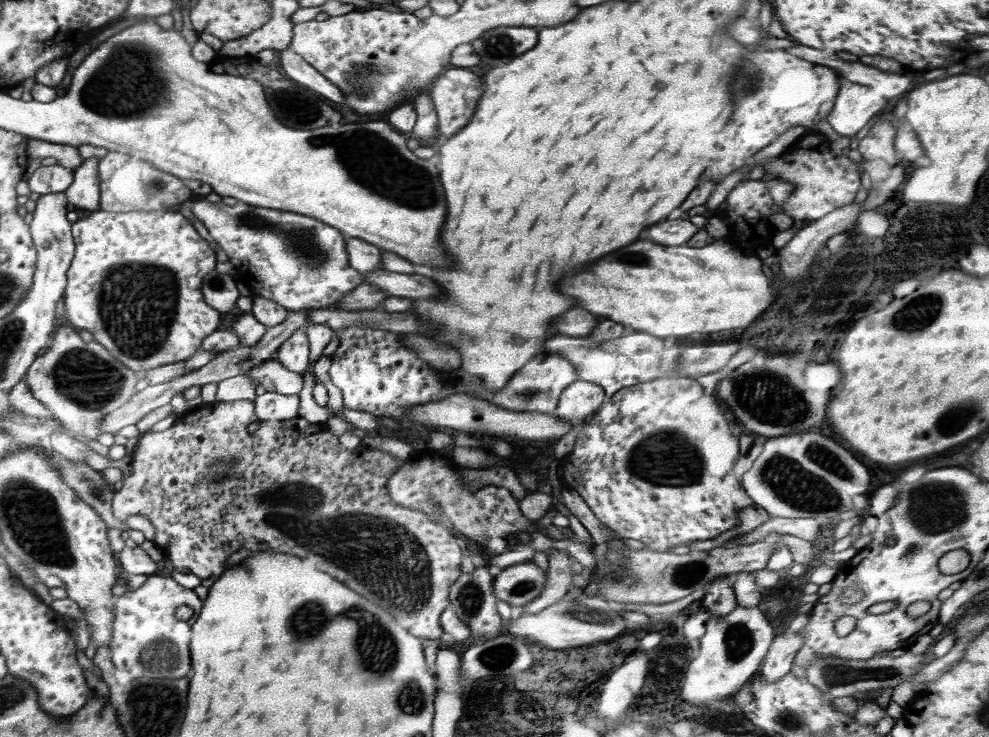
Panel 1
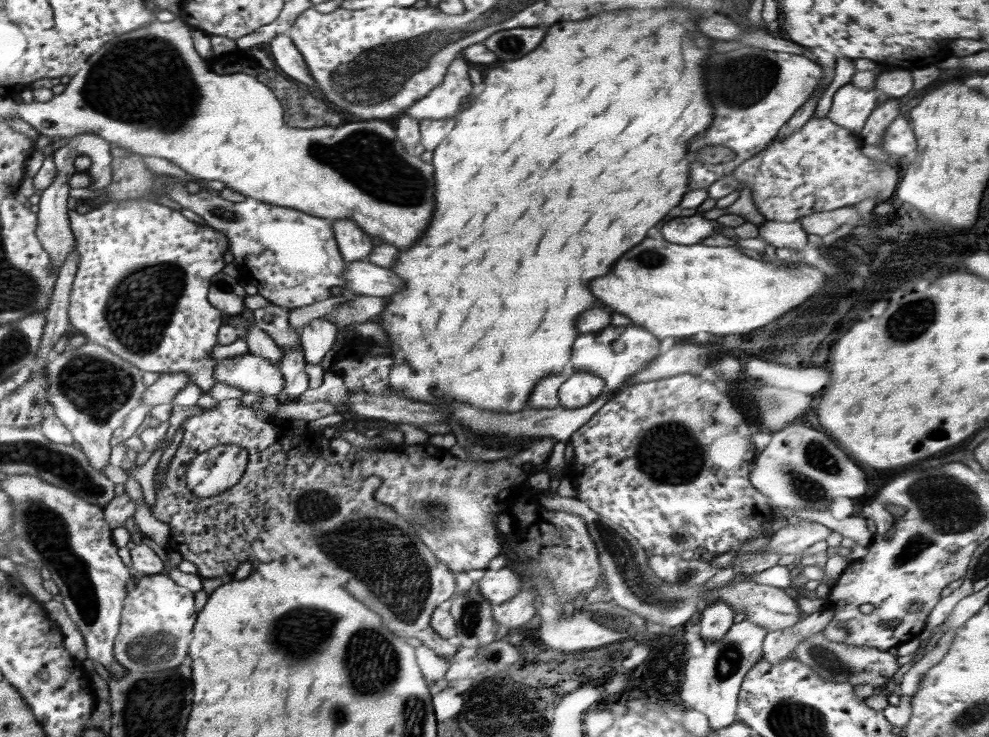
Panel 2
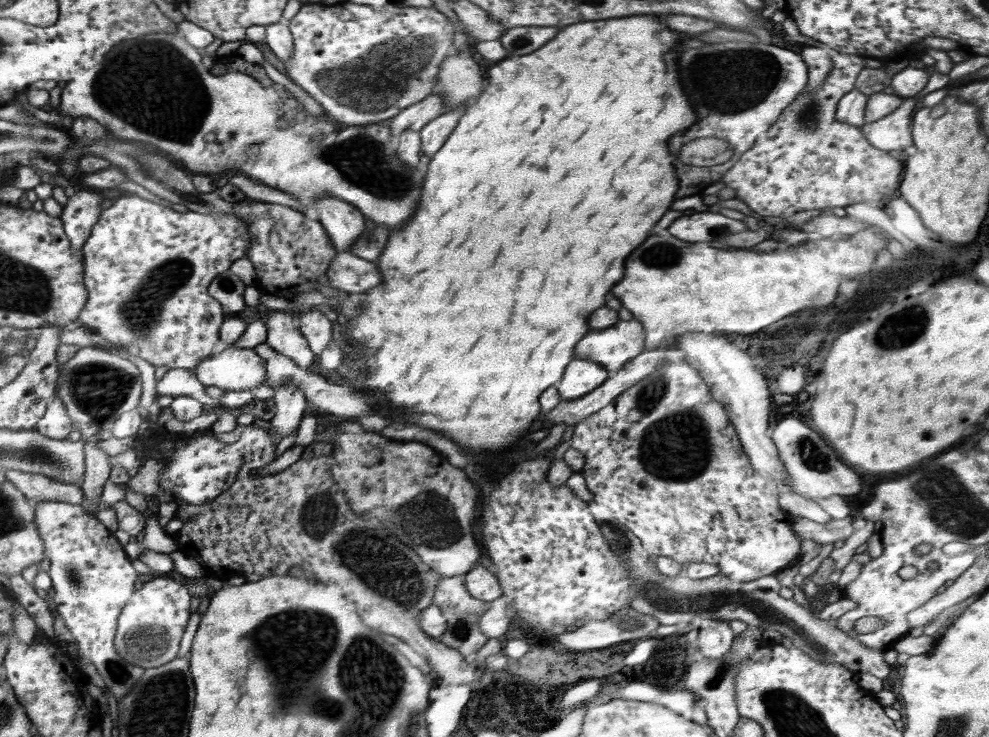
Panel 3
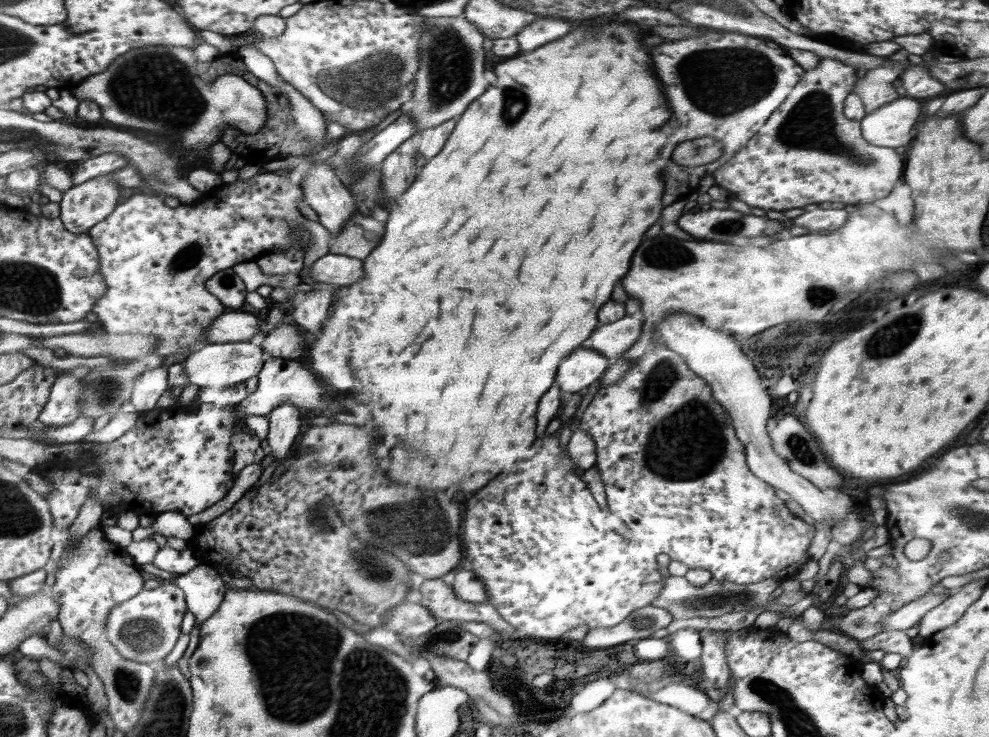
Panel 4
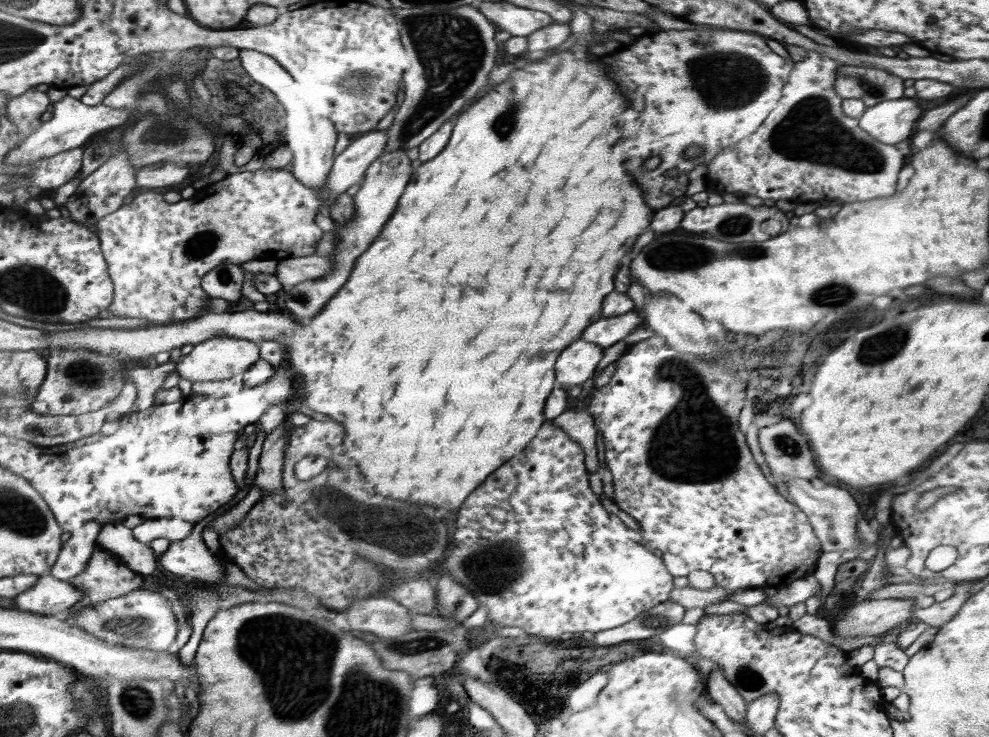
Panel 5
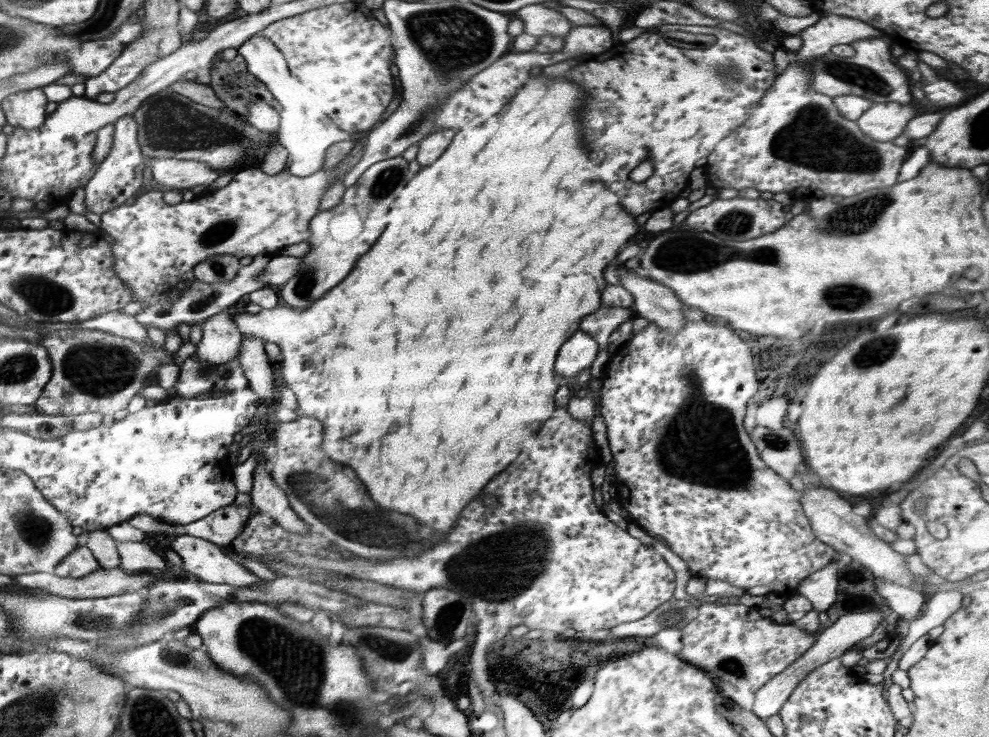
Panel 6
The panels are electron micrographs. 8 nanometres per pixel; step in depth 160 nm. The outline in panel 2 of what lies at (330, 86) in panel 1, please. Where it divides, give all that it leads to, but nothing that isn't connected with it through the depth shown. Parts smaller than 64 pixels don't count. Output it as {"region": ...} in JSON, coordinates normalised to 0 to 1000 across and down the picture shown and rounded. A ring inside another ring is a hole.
{"region":[[[289,45],[278,49],[273,57],[273,65],[275,76],[277,76],[276,84],[283,95],[289,98],[291,103],[299,106],[301,111],[307,111],[313,119],[320,119],[319,109],[314,104],[307,77]]]}

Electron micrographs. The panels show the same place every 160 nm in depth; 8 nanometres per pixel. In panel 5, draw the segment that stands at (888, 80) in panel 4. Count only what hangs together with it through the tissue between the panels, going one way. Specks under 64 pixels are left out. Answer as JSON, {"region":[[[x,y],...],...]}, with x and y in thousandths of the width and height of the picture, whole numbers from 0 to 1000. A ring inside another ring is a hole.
{"region":[[[856,87],[848,88],[843,122],[853,134],[869,133],[877,147],[914,130],[914,117],[908,103],[902,103],[896,95]]]}

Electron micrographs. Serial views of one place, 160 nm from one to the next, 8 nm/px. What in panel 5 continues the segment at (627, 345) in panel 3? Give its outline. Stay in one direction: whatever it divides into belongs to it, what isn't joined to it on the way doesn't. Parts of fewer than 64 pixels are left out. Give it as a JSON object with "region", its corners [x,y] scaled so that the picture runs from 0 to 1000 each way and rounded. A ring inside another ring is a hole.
{"region":[[[642,421],[627,426],[623,431],[609,431],[597,440],[587,460],[613,474],[632,460],[650,434],[649,426]]]}

